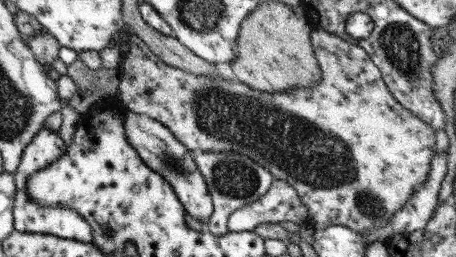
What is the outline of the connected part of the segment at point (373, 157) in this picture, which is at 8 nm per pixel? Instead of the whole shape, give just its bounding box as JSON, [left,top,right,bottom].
[113,30,435,234]

